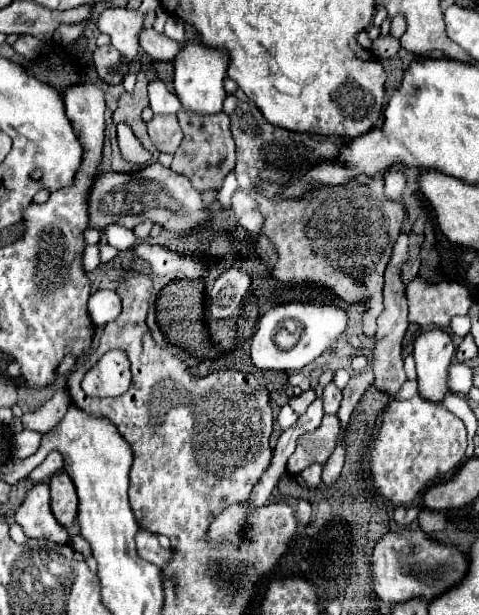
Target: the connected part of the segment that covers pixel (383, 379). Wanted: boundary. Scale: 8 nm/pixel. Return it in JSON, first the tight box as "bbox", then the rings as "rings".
{"bbox":[371,233,409,397],"rings":[[[401,233],[401,237],[397,239],[393,253],[391,253],[391,261],[385,269],[385,287],[383,287],[383,297],[385,297],[385,309],[383,313],[377,317],[377,333],[375,333],[375,349],[373,349],[373,359],[371,359],[371,367],[375,373],[375,387],[385,391],[389,397],[395,397],[397,391],[401,389],[401,385],[407,381],[405,377],[405,369],[403,369],[403,357],[401,357],[401,341],[403,335],[407,331],[407,299],[405,299],[405,285],[401,281],[401,267],[403,263],[409,259],[409,237],[405,233]]]}

